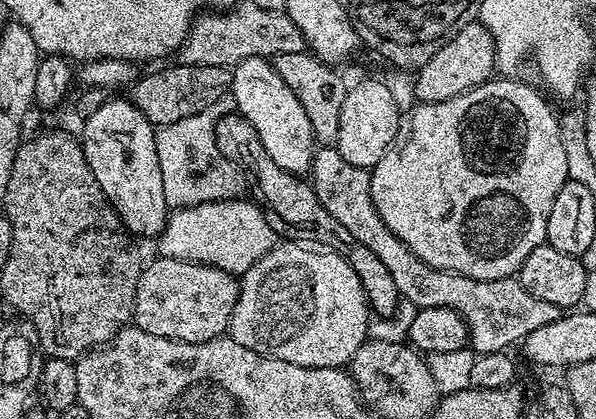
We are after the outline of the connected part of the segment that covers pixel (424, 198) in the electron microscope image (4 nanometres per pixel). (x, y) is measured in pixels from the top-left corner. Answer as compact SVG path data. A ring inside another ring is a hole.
M490 78L484 84L475 86L455 98L447 98L434 104L418 103L413 113L406 115L401 121L393 144L383 154L383 158L370 171L371 198L375 202L375 210L379 210L379 218L410 248L423 262L435 266L439 270L458 272L476 280L494 280L504 276L520 273L523 262L531 250L546 243L547 218L551 214L551 202L555 202L555 194L569 179L567 170L567 154L563 154L563 138L559 138L558 113L529 84L520 84L517 78Z

